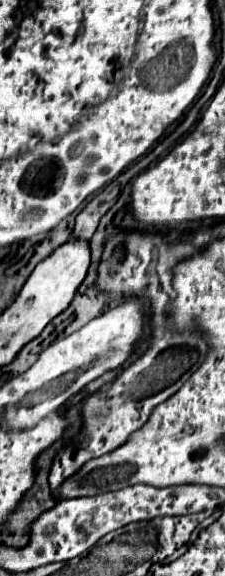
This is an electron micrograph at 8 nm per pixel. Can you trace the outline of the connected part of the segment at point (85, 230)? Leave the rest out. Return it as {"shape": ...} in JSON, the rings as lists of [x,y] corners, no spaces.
{"shape":[[[88,204],[76,218],[71,238],[84,238],[90,240],[96,232],[99,222],[103,216],[94,216],[94,204]]]}

